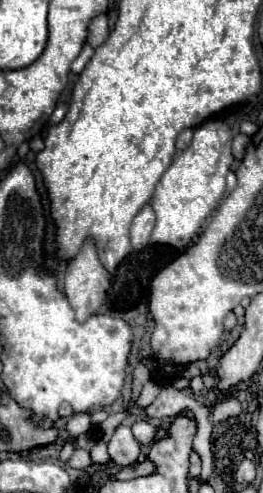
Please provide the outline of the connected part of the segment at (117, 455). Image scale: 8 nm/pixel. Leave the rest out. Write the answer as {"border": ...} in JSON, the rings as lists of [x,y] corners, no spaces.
{"border":[[[119,425],[107,445],[109,449],[109,457],[113,459],[113,463],[125,467],[125,465],[133,465],[141,453],[139,443],[135,443],[135,437],[131,435],[131,429],[125,425]]]}

